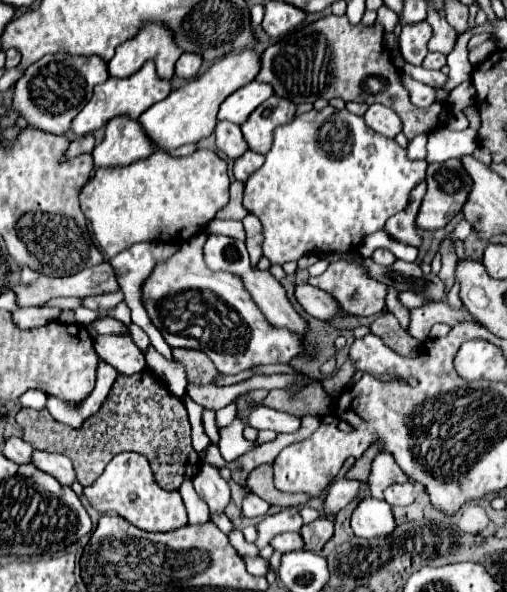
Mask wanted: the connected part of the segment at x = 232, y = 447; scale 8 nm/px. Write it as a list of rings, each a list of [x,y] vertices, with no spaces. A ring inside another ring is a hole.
[[[237,416],[233,422],[227,426],[227,430],[221,430],[221,440],[219,440],[219,450],[221,450],[221,456],[231,462],[235,460],[237,456],[249,452],[249,450],[255,450],[255,440],[247,440],[243,438],[244,426],[240,426],[243,423],[240,416]]]

